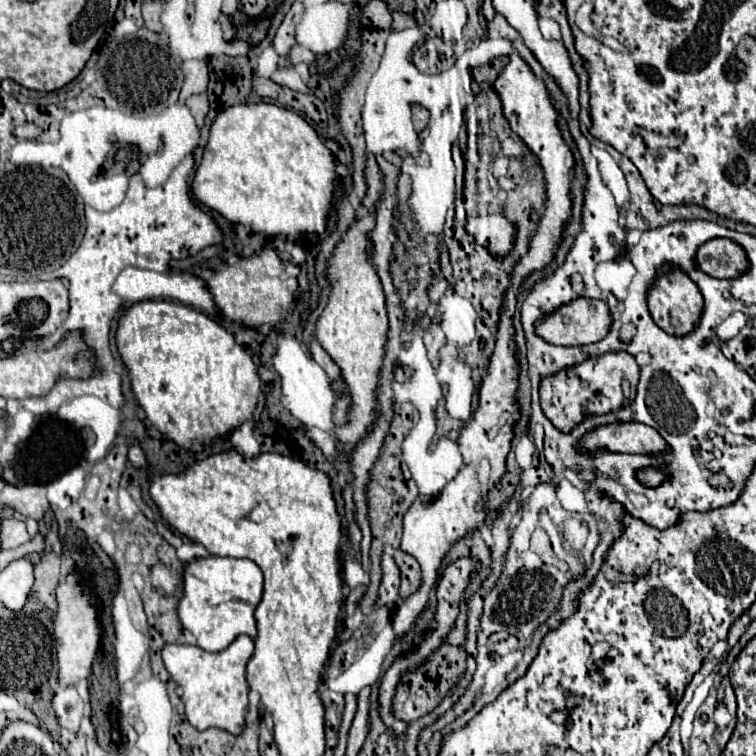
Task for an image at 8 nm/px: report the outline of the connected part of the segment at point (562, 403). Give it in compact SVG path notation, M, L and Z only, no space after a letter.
M613 352L585 360L579 366L571 366L561 370L555 376L543 378L541 382L541 408L543 414L551 420L551 424L569 434L583 418L591 414L607 414L619 408L625 408L633 402L635 390L639 384L639 366L635 358L627 352Z

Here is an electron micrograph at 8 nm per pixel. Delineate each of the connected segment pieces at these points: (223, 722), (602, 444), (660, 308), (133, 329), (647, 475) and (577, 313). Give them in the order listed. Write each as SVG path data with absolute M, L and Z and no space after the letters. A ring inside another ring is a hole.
M239 636L229 648L217 654L205 652L199 646L183 644L167 644L163 648L165 668L169 670L173 680L183 688L181 700L185 702L185 714L197 730L221 728L233 736L239 736L243 732L249 708L245 668L247 658L251 658L251 650L255 650L255 642L249 636Z
M611 424L597 428L581 440L581 446L587 450L607 448L611 452L639 452L639 454L659 454L667 452L667 442L661 434L645 424Z
M663 268L663 272L657 276L653 288L649 290L647 304L649 304L649 312L655 320L655 324L661 330L665 330L667 334L675 334L675 336L683 336L683 334L689 334L691 330L695 330L695 322L699 322L699 314L703 314L703 296L701 296L699 288L687 274L683 274L681 270L675 270L675 268Z
M137 302L119 320L117 346L129 370L133 394L145 410L147 420L177 446L201 452L209 448L215 438L227 436L235 428L253 420L257 396L261 394L257 366L249 352L236 342L235 336L203 312L177 302Z
M643 470L643 472L639 472L639 480L641 480L643 484L647 484L647 486L657 486L657 484L661 484L663 478L665 478L665 476L663 476L663 472L659 472L659 470Z
M577 298L569 302L567 306L559 308L555 314L545 316L541 324L537 324L537 334L551 342L551 344L561 344L561 346L585 346L585 344L595 344L607 336L611 330L611 310L607 302L603 300L589 300L589 298Z

